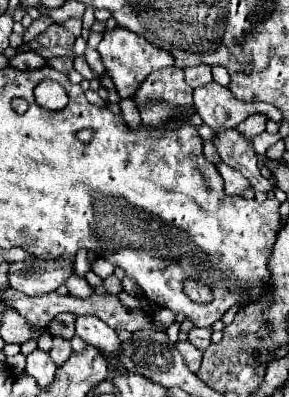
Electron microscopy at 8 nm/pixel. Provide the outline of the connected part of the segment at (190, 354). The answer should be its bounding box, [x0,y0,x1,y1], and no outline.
[176,342,202,374]

